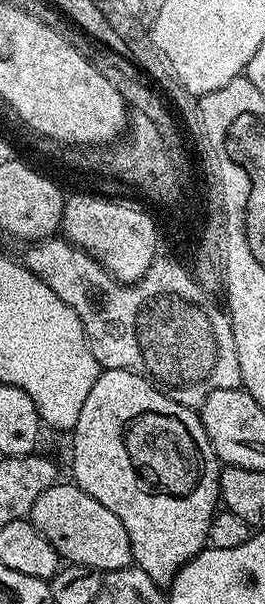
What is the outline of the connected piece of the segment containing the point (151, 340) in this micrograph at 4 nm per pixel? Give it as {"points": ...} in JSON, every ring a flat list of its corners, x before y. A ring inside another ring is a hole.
{"points":[[50,237,47,239,38,239,30,242,29,247,25,251,25,259,23,258,23,266,29,270,39,281,43,281,43,285,47,285,55,293,55,297,59,297,59,301,63,301,75,313,75,317,79,317,79,321,83,325,83,333,85,339,89,342,91,353,95,357,98,368,110,371,111,369,123,369,130,371,136,375,142,375,148,383,158,387,167,397,171,397,171,401,179,401,179,405,184,407,200,408,201,403,211,393,215,393,219,389,231,389,232,387,241,387,241,370,239,369,239,357,234,350,234,338,227,337,228,330,226,327,220,326,218,321,218,313,214,307,214,302,202,290,196,291,195,282,189,280,189,276,184,276,184,272,178,269,175,261,171,257,158,257,153,260,153,264,147,269,147,273,139,281,134,283,119,283,115,276,108,271,105,266,95,257,91,257,81,247,76,247,64,237]]}

